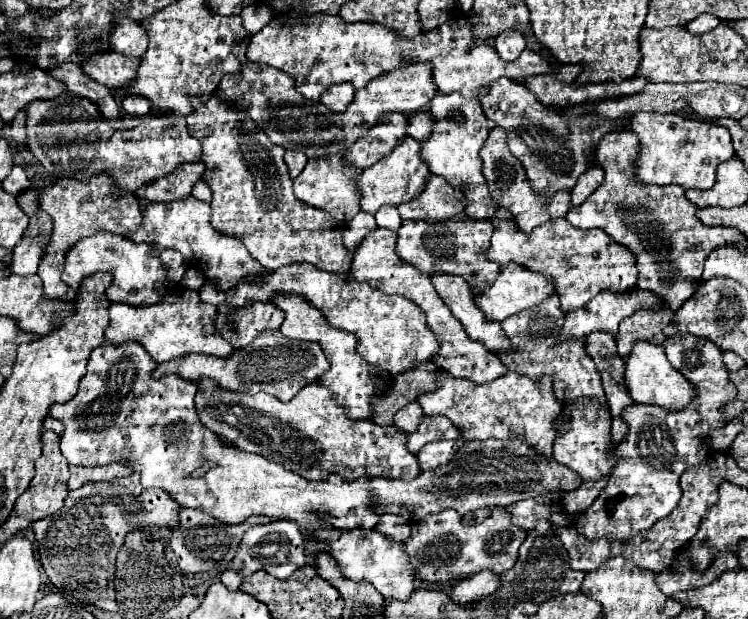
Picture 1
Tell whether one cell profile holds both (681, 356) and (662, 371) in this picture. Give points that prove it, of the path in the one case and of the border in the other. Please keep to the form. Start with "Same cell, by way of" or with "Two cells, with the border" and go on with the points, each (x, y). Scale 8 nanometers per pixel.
Two cells, with the border (695, 396), (695, 387), (690, 382), (687, 382), (687, 379), (679, 371), (672, 367), (672, 364), (666, 357), (663, 344)

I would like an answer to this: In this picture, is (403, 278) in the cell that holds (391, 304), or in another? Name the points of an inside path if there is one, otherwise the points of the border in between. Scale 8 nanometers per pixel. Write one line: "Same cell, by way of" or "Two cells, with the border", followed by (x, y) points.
Two cells, with the border (359, 281), (369, 283), (372, 287), (382, 291), (382, 293), (386, 293), (386, 295), (401, 295), (406, 299), (411, 299), (424, 312), (426, 323)

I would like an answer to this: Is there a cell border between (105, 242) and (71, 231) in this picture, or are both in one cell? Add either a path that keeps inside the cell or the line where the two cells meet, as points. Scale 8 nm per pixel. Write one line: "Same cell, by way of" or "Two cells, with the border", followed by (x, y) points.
Two cells, with the border (71, 291), (61, 278), (68, 249), (78, 239), (90, 237), (90, 235), (95, 235), (96, 233), (106, 232), (124, 236)

